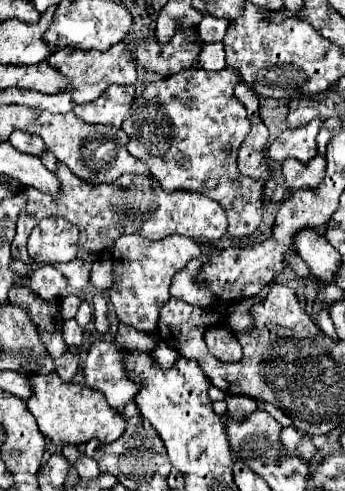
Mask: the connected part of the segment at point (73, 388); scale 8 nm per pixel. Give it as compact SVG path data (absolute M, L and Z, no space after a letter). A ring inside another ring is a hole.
M56 374L50 376L32 376L32 398L26 402L32 416L36 418L40 432L56 442L56 444L86 444L88 440L96 438L104 444L114 442L124 434L126 420L120 412L108 406L104 394L100 390L76 384L76 382L64 382Z

